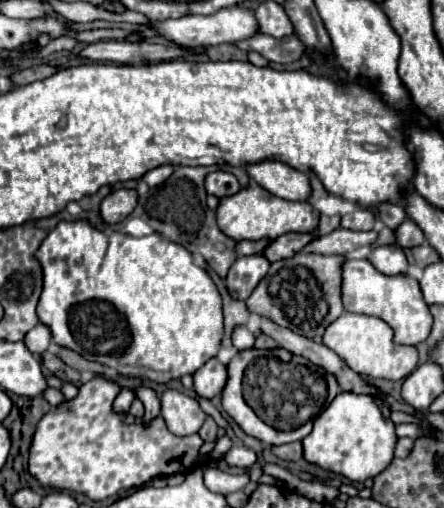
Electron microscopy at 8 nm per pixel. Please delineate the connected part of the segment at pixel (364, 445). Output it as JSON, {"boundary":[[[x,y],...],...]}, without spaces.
{"boundary":[[[342,391],[336,395],[336,399],[316,417],[314,429],[310,435],[302,439],[304,445],[304,459],[338,475],[344,475],[350,481],[366,481],[368,477],[376,477],[380,471],[388,467],[388,463],[394,459],[394,447],[396,447],[396,431],[394,423],[390,419],[390,407],[376,399],[374,395],[358,395],[350,391]]]}

